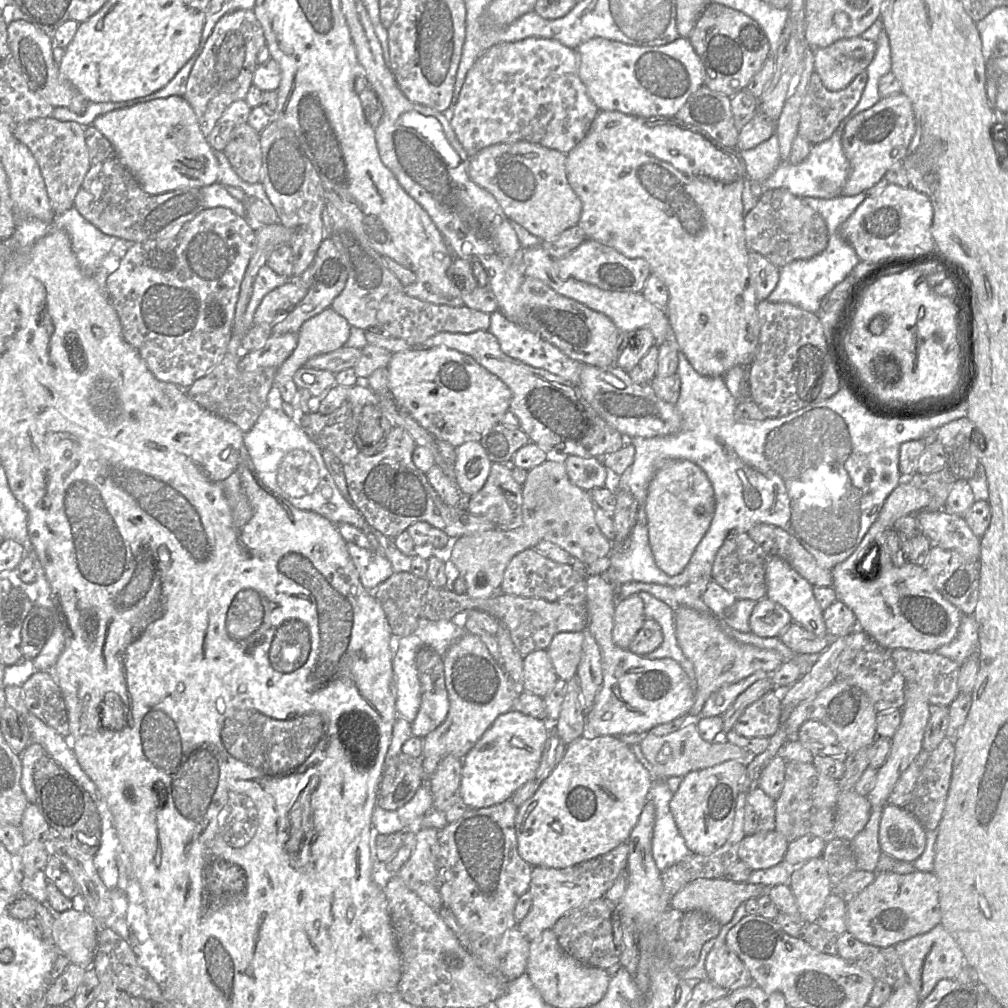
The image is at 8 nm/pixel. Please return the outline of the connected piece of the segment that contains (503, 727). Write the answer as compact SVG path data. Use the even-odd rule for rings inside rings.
M516 710L498 716L462 761L460 797L470 809L481 809L509 800L534 778L550 734L548 721Z

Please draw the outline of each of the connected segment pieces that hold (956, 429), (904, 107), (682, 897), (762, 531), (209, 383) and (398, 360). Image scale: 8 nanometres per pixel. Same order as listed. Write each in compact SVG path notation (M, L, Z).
M967 417L956 419L936 429L933 438L944 447L948 457L946 467L957 479L967 481L974 477L980 465L980 453L985 449L986 443Z
M902 92L881 98L874 106L853 117L842 135L842 147L849 163L842 195L861 193L879 182L895 163L905 158L915 132L912 103Z
M699 878L680 889L671 899L670 907L678 910L697 910L705 912L716 919L720 925L731 921L737 907L750 898L767 894L770 887L748 882L734 882L725 878Z
M760 523L752 526L748 535L768 556L777 556L785 560L813 587L832 587L831 570L820 567L799 541L785 530Z
M225 353L219 363L205 376L196 380L189 388L182 388L190 399L205 410L231 421L242 432L248 432L255 425L273 387L278 368L259 368L254 371L240 369L240 355Z
M446 346L393 353L387 369L389 390L397 402L436 439L455 448L467 441L480 441L484 434L501 422L510 408L512 392L500 378L472 357Z

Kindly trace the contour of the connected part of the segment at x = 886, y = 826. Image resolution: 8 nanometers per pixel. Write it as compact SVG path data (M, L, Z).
M888 803L882 810L879 845L882 853L913 863L925 850L926 831L914 815Z

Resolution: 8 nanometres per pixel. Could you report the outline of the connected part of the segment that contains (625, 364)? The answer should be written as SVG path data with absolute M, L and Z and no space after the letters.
M647 328L621 331L618 336L616 365L629 372L636 365L639 365L640 360L653 345L655 345L655 338Z

